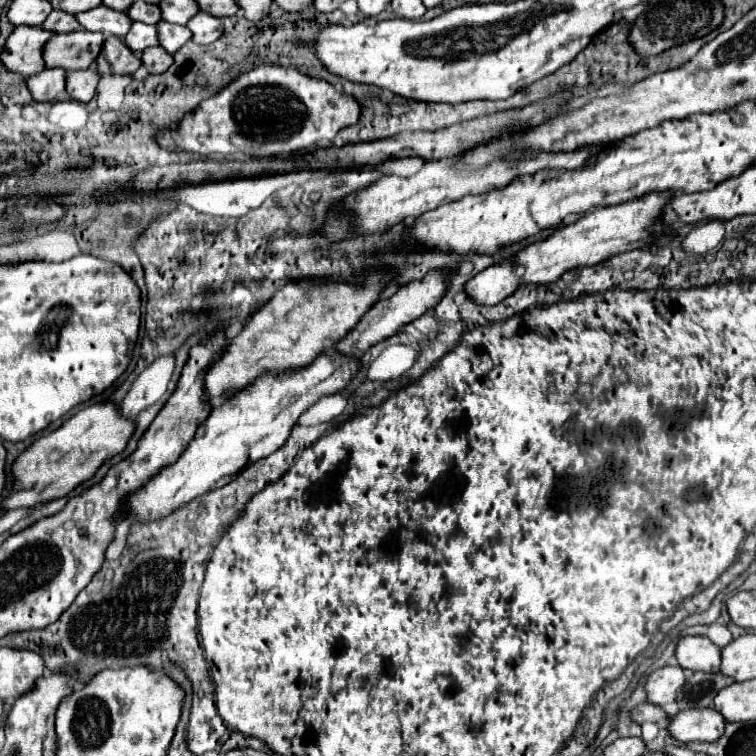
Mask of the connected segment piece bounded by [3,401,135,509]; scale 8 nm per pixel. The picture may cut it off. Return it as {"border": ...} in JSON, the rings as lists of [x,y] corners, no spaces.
{"border":[[[113,401],[81,409],[59,429],[39,437],[27,451],[17,457],[13,465],[15,485],[11,495],[3,499],[3,509],[33,507],[41,501],[53,501],[71,493],[79,483],[91,479],[105,461],[123,453],[133,433],[135,421],[117,413],[117,405]]]}

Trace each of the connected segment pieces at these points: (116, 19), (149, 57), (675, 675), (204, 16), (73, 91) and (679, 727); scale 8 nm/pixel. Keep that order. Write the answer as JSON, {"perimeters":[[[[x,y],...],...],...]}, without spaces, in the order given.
{"perimeters":[[[[99,5],[97,9],[85,11],[85,13],[77,13],[75,17],[77,17],[79,25],[85,31],[91,31],[91,33],[105,33],[105,35],[125,37],[129,27],[131,27],[131,19],[127,17],[127,13],[113,11],[113,9],[103,7],[103,5]]],[[[149,47],[143,51],[141,55],[141,65],[151,73],[151,75],[159,75],[163,73],[169,65],[173,63],[173,57],[161,49],[161,47]]],[[[667,665],[667,667],[655,669],[645,681],[647,703],[653,703],[653,705],[673,703],[677,697],[677,691],[681,689],[681,683],[685,683],[685,681],[687,681],[687,675],[677,665]]],[[[197,13],[197,15],[193,15],[193,19],[189,19],[187,27],[193,33],[191,41],[197,43],[197,45],[209,45],[209,43],[217,41],[223,35],[223,23],[221,23],[221,19],[213,17],[209,13]]],[[[93,67],[85,71],[73,71],[67,75],[65,91],[69,93],[71,99],[79,103],[89,103],[95,97],[97,83],[99,83],[99,73]]],[[[687,709],[669,717],[667,731],[681,743],[715,741],[725,731],[725,719],[715,709]]]]}

